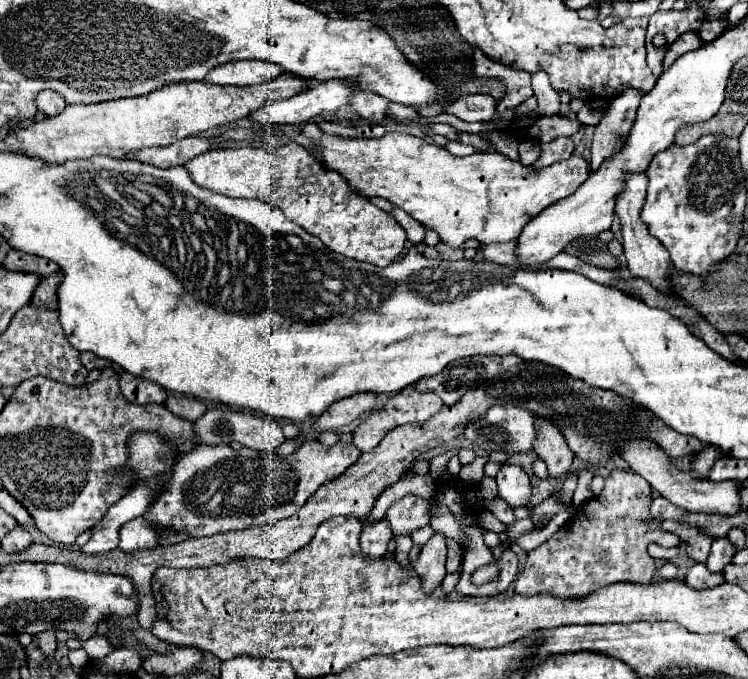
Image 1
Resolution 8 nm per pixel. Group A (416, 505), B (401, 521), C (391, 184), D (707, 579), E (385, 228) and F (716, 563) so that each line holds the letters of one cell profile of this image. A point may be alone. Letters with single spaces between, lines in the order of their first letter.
A B
C
D
E
F

